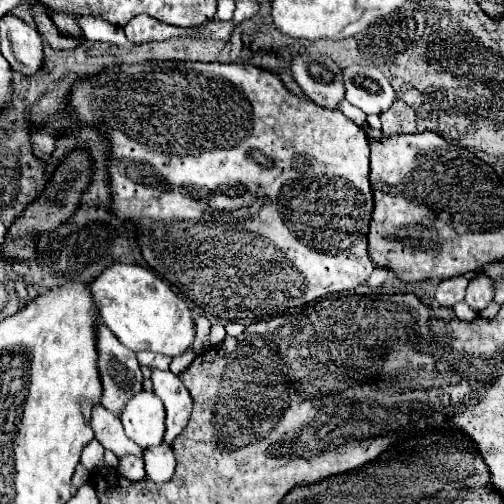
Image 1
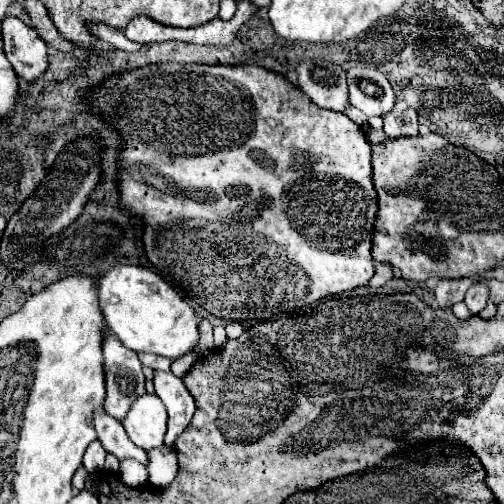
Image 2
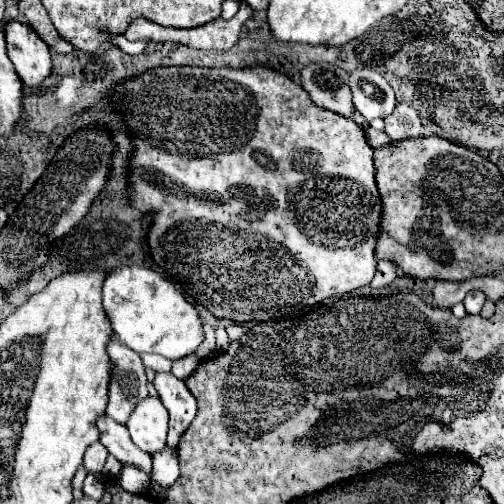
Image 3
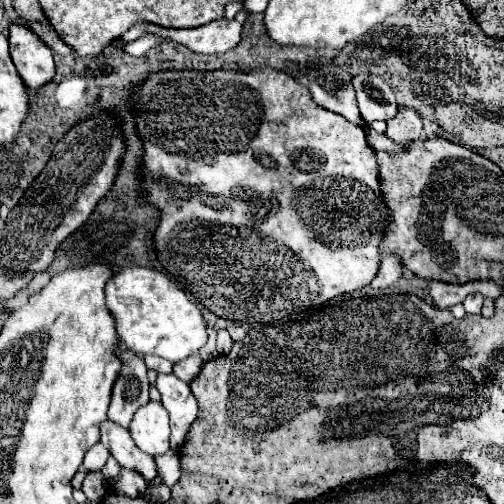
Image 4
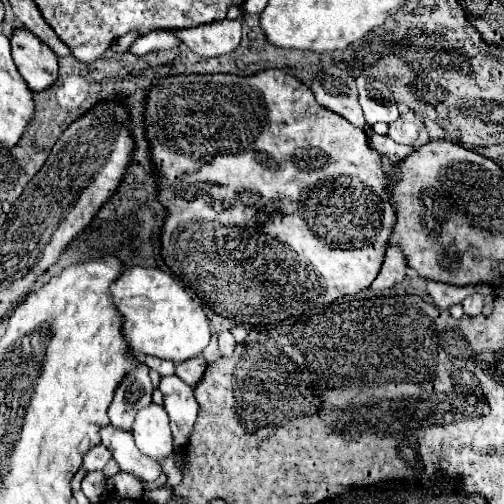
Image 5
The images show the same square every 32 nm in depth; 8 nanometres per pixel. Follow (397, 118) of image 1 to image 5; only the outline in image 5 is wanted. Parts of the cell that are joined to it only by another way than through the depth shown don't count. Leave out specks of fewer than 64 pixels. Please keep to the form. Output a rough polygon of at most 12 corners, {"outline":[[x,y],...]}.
{"outline":[[402,112],[388,124],[388,136],[398,144],[414,144],[422,118]]}

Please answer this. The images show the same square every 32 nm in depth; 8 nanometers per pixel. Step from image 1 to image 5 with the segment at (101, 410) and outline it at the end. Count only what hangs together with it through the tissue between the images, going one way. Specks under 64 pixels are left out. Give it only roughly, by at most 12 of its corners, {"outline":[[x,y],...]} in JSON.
{"outline":[[100,428],[102,444],[120,470],[144,482],[158,478],[158,462],[136,448],[130,432]]}

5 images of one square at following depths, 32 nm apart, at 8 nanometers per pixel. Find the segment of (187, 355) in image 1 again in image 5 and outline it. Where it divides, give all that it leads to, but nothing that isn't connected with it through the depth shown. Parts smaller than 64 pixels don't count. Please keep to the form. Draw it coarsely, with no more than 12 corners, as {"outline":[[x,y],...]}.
{"outline":[[202,356],[176,364],[176,376],[190,386],[202,380]]}

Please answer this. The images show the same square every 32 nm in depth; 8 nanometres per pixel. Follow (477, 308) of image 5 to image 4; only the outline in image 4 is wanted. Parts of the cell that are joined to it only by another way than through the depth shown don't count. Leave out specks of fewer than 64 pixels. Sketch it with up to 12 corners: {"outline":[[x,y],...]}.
{"outline":[[468,294],[462,304],[466,314],[480,314],[484,296]]}

